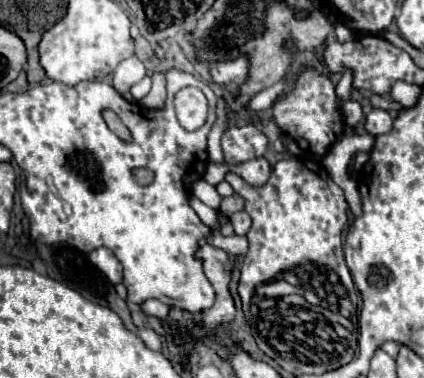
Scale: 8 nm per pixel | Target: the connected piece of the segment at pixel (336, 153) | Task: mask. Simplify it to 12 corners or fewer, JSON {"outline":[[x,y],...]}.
{"outline":[[372,134],[340,138],[322,158],[344,190],[354,216],[362,214],[358,186],[348,176],[350,158],[374,146]]}

